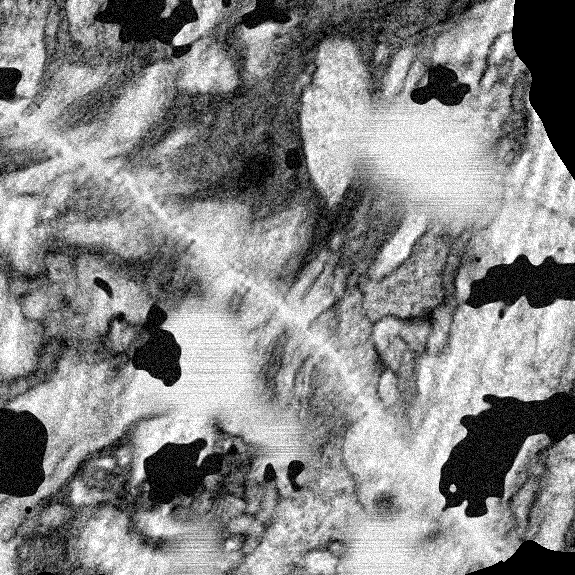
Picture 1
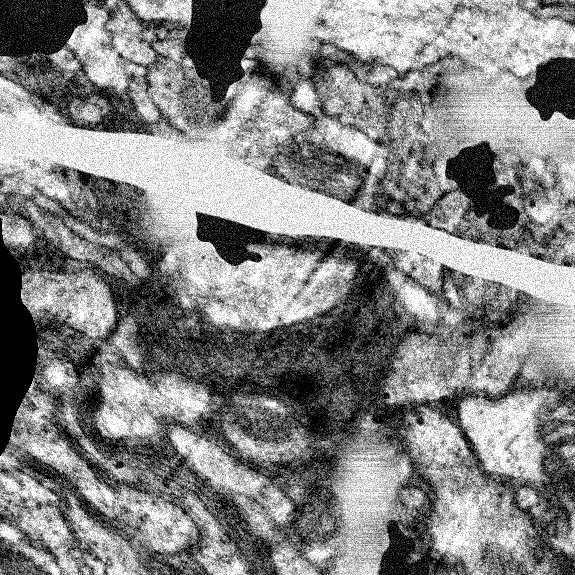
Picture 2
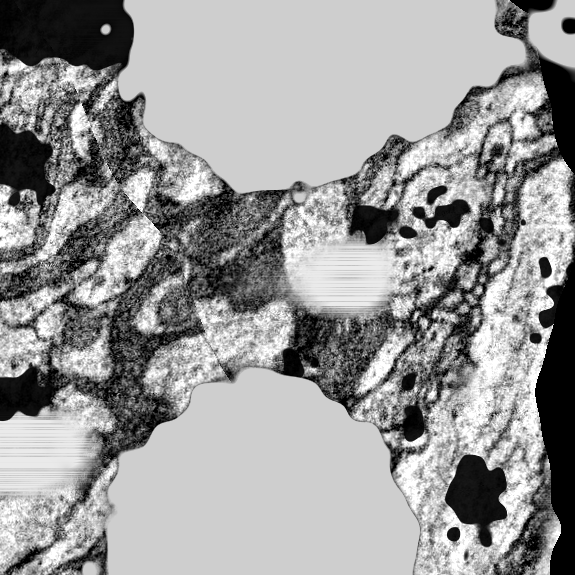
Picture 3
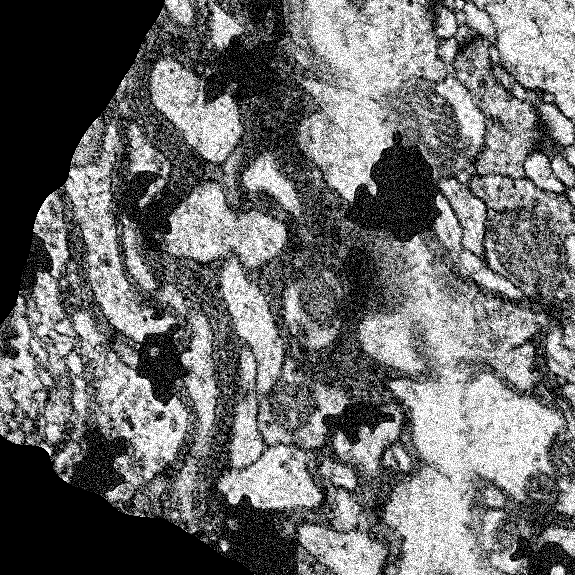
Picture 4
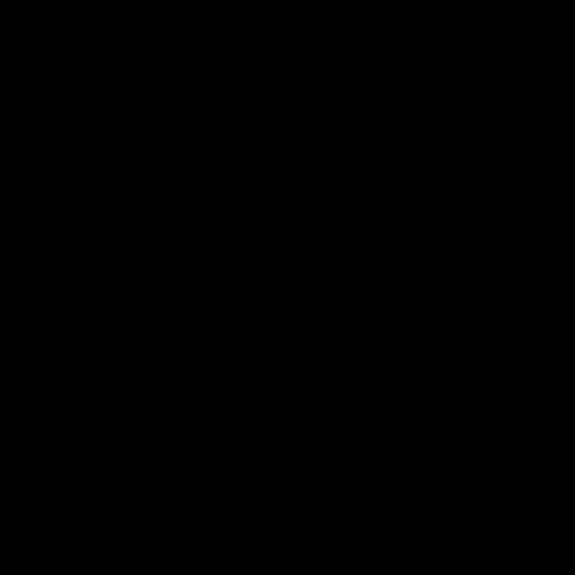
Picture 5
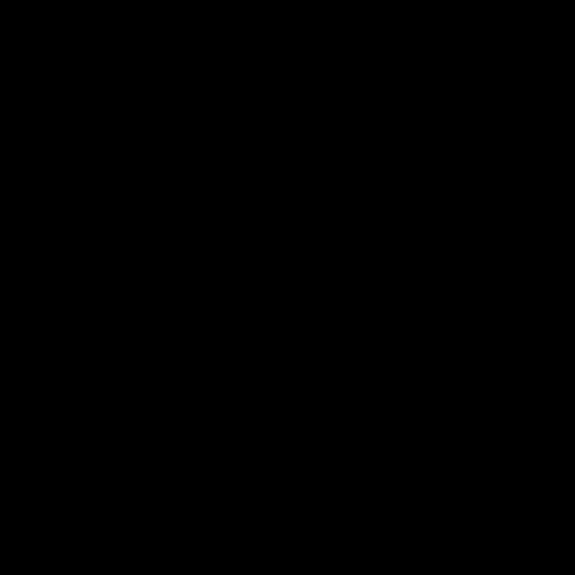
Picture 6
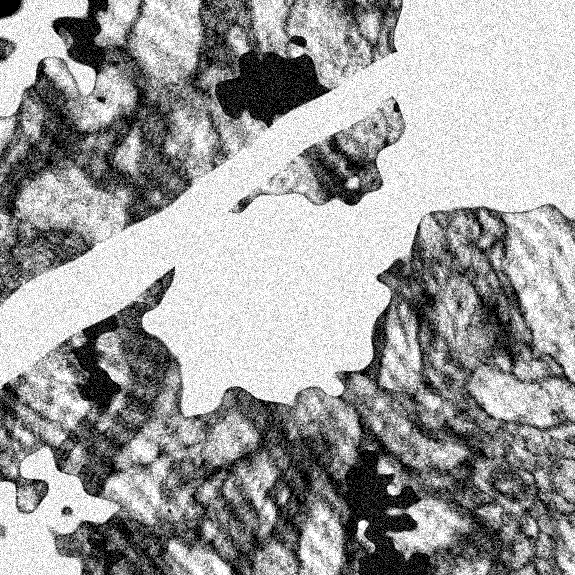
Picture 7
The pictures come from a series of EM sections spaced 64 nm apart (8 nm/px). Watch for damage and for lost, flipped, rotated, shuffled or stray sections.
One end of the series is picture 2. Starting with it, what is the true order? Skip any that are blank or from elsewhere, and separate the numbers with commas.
2, 4, 1, 3, 7

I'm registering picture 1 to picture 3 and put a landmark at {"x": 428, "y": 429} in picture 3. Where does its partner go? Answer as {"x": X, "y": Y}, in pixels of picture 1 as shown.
{"x": 443, "y": 326}

